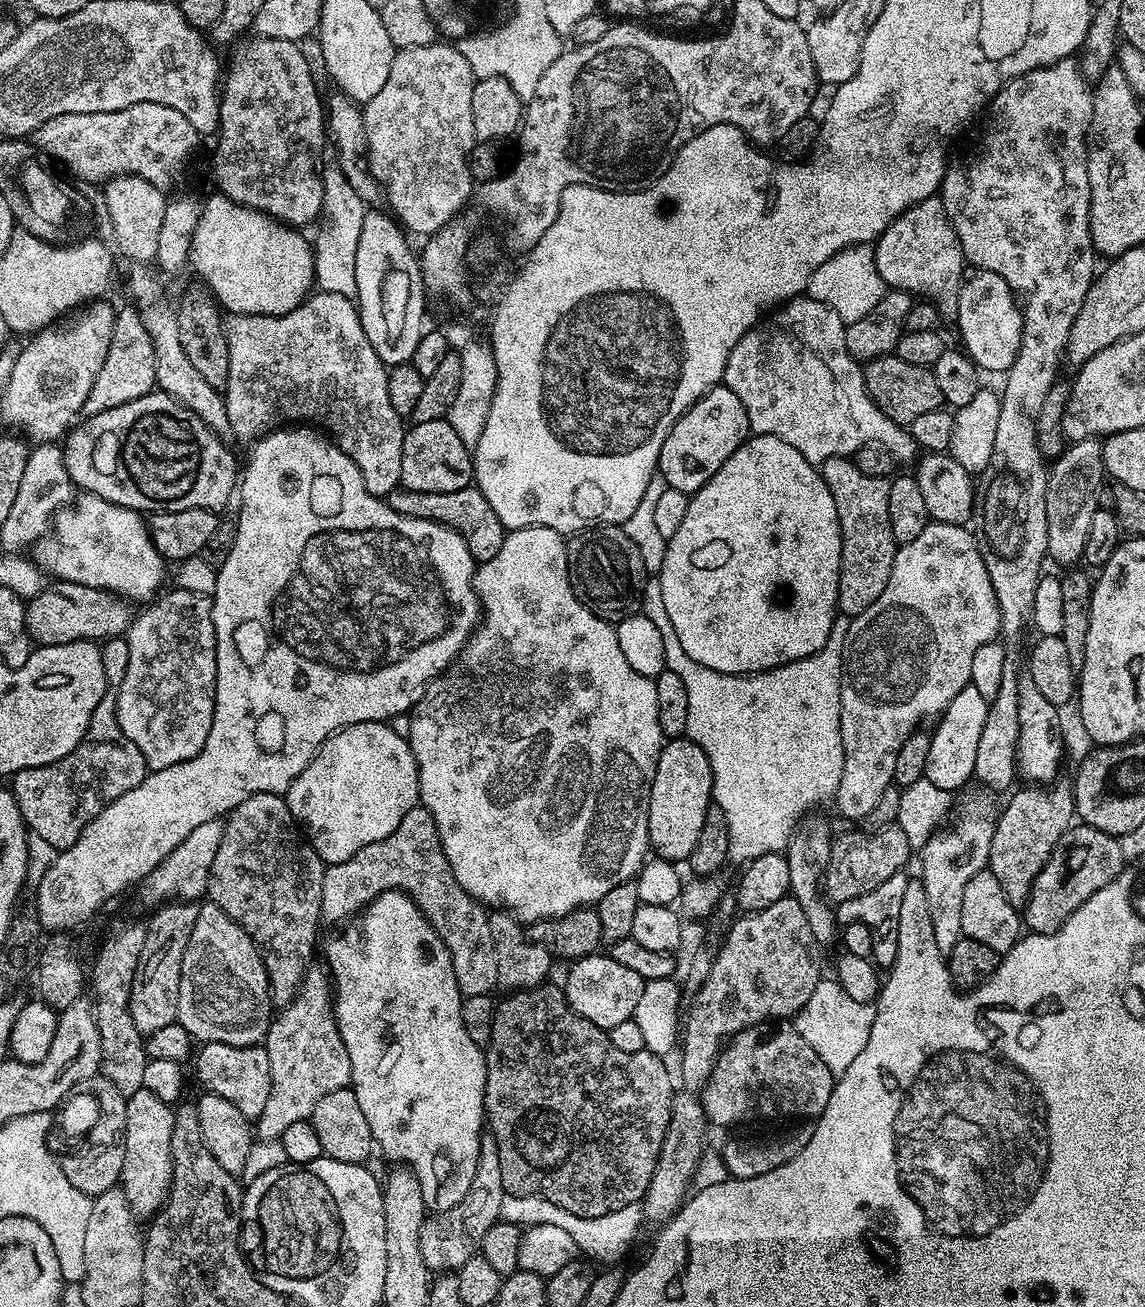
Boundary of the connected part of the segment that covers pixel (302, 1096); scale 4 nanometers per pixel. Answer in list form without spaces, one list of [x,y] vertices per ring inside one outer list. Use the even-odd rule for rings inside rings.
[[[312,966],[305,972],[296,997],[279,1009],[262,1041],[270,1058],[272,1085],[270,1099],[254,1122],[255,1135],[261,1140],[279,1140],[292,1123],[309,1119],[326,1094],[351,1085],[350,1054],[346,1054],[334,1015],[334,989],[329,973],[320,968]]]

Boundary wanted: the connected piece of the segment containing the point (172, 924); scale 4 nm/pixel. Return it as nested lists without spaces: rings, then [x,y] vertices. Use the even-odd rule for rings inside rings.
[[[165,902],[153,912],[156,913],[146,920],[146,938],[142,942],[142,954],[130,990],[130,1018],[134,1018],[134,1026],[138,1026],[141,1034],[162,1030],[162,1026],[177,1023],[178,982],[182,970],[182,958],[186,954],[190,934],[194,934],[194,922],[198,919],[198,907],[192,902]]]

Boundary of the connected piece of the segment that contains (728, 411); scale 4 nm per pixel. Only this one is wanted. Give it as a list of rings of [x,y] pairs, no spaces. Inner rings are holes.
[[[723,386],[711,388],[677,418],[670,434],[666,434],[656,463],[658,474],[667,487],[689,494],[697,492],[711,476],[718,474],[726,458],[730,458],[749,435],[746,406],[742,406],[738,394]]]

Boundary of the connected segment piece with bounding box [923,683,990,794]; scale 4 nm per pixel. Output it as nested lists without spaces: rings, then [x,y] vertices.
[[[971,683],[958,690],[954,702],[950,702],[950,706],[939,717],[940,725],[932,732],[930,758],[926,758],[923,779],[953,794],[959,793],[968,779],[973,779],[974,758],[978,758],[978,738],[982,735],[982,726],[986,726],[989,703]]]

